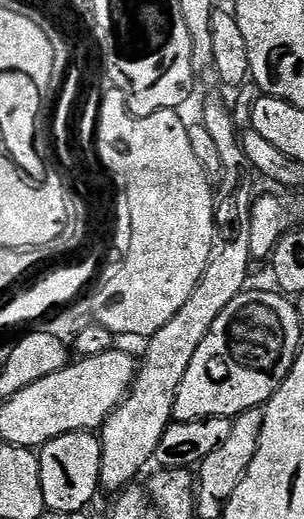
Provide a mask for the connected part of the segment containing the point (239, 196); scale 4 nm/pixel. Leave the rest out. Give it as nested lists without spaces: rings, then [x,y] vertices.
[[[217,90],[206,92],[205,99],[201,102],[201,118],[199,118],[200,125],[205,126],[207,133],[215,139],[215,144],[219,148],[219,156],[223,156],[223,168],[219,179],[221,187],[218,185],[215,190],[215,205],[213,207],[215,233],[209,263],[195,288],[195,292],[191,292],[191,296],[187,296],[187,304],[183,304],[183,308],[179,308],[179,312],[175,316],[171,316],[171,320],[167,320],[167,324],[163,324],[163,328],[159,328],[159,332],[155,332],[148,339],[147,345],[149,347],[145,350],[145,359],[143,357],[140,359],[137,378],[129,389],[129,394],[99,431],[101,440],[100,489],[102,491],[120,492],[126,489],[136,479],[133,477],[148,462],[152,463],[156,459],[159,440],[163,440],[163,432],[167,432],[167,428],[173,422],[175,396],[179,392],[179,384],[183,384],[183,376],[187,376],[187,364],[191,364],[195,352],[199,352],[199,344],[203,344],[203,340],[211,332],[211,324],[215,324],[215,320],[219,320],[219,312],[223,312],[223,308],[227,308],[227,304],[231,304],[231,300],[235,300],[235,296],[239,296],[247,289],[248,282],[245,281],[249,278],[249,265],[254,261],[251,256],[251,212],[255,201],[255,193],[253,194],[255,171],[251,160],[245,155],[245,149],[241,147],[239,129],[237,130],[236,124],[233,123],[233,114],[229,111],[224,96],[220,94],[222,91]]]

